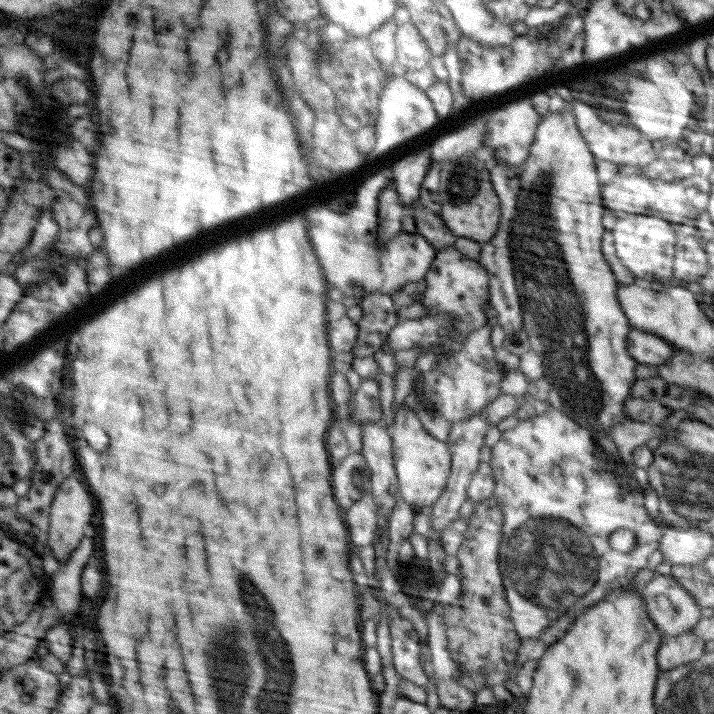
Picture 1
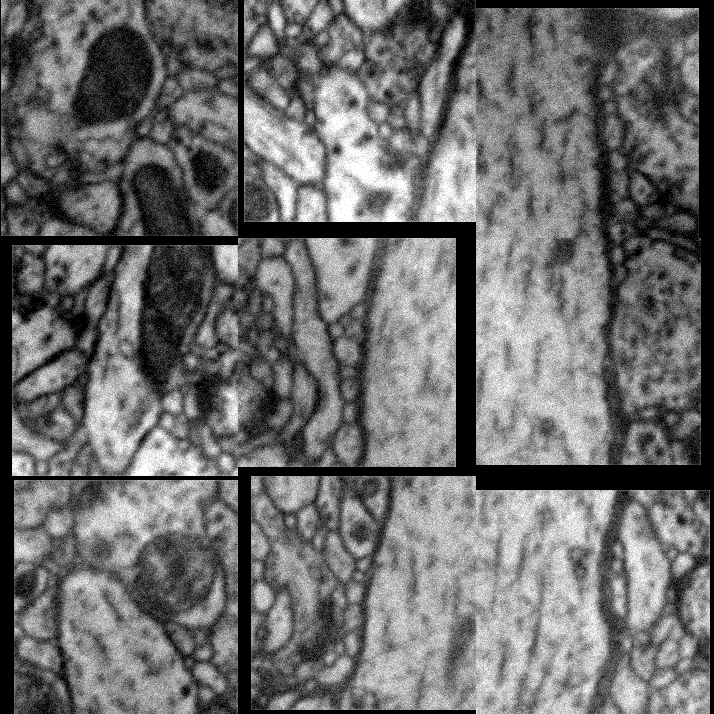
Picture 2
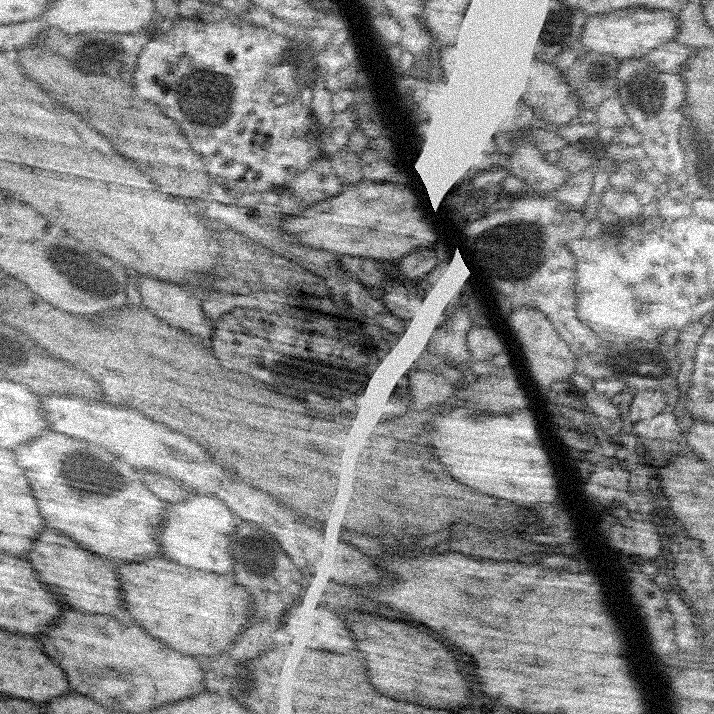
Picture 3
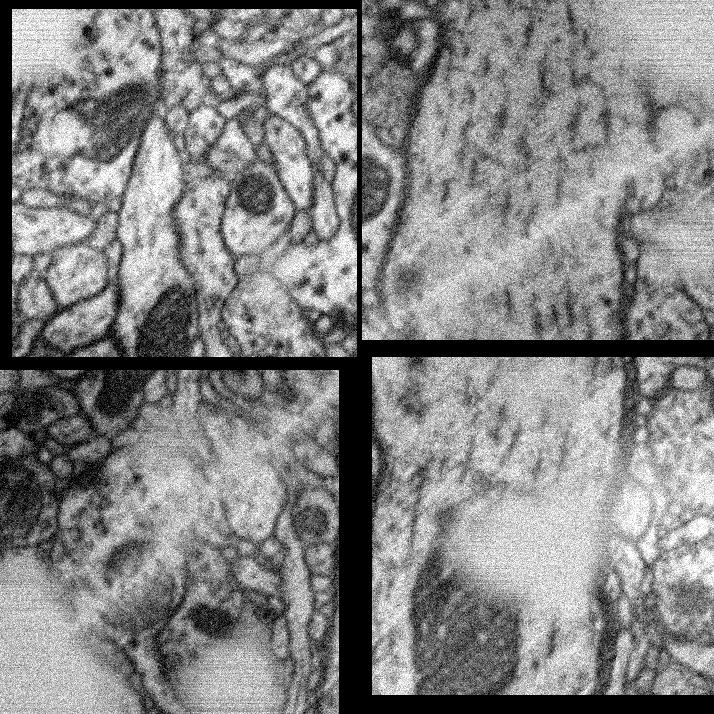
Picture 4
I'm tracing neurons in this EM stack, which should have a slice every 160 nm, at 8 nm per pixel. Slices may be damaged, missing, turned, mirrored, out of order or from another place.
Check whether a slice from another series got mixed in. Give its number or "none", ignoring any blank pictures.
3

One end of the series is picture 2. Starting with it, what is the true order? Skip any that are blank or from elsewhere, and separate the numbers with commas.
2, 1, 4

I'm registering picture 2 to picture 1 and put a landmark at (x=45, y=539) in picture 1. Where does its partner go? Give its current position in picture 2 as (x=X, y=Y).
(x=657, y=567)

